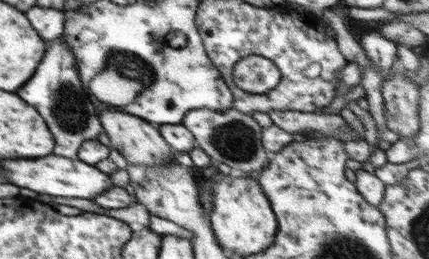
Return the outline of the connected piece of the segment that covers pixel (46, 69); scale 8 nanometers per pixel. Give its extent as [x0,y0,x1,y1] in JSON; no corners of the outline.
[18,36,105,159]

